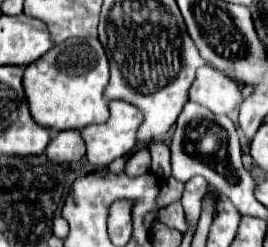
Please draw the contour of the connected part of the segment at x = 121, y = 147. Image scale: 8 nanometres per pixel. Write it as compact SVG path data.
M122 100L110 102L110 118L104 124L82 128L86 142L86 160L96 166L108 166L114 158L128 154L136 146L136 130L142 122L136 106Z

